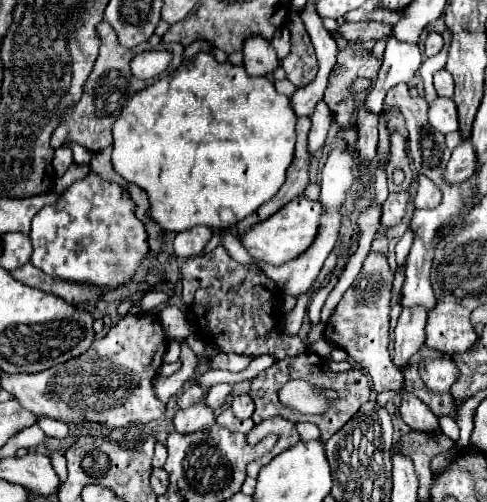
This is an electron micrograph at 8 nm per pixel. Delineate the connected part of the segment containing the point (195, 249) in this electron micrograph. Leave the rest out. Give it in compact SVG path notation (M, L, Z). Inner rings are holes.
M193 226L189 230L179 232L177 234L177 256L189 258L189 256L201 254L211 236L213 236L213 230L205 226Z

